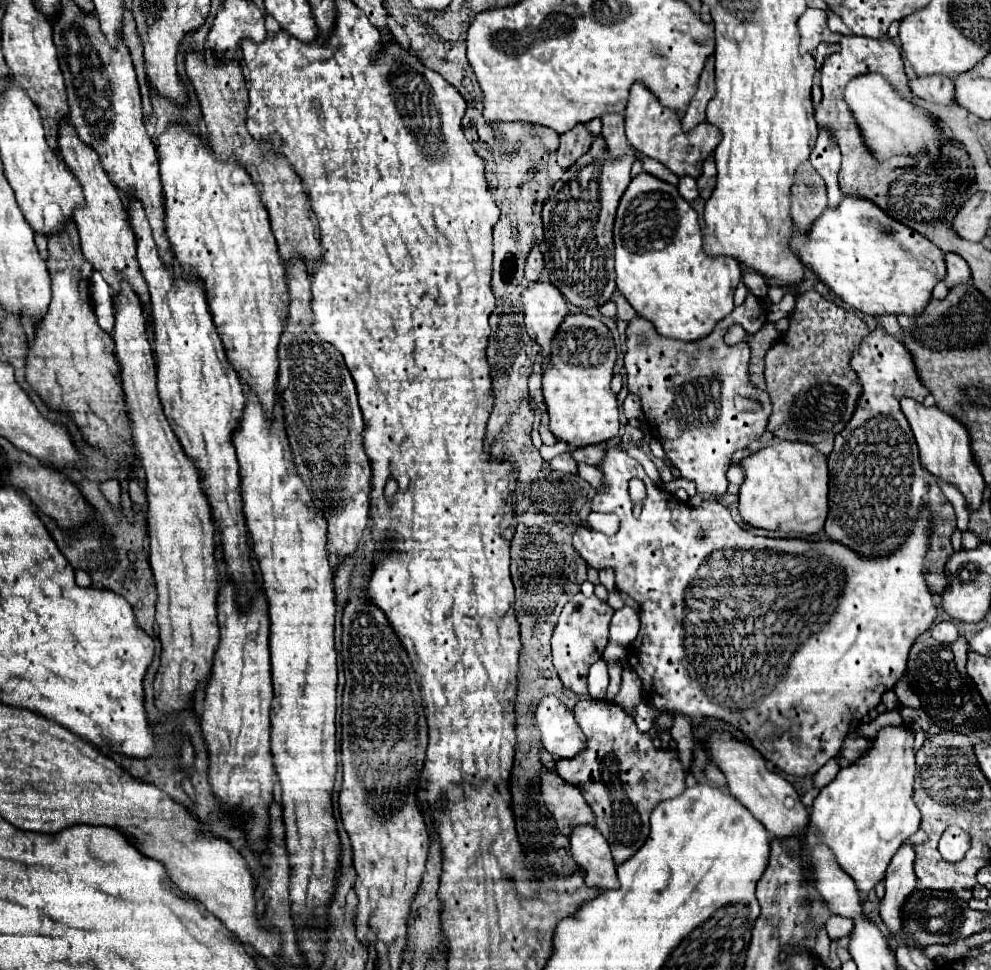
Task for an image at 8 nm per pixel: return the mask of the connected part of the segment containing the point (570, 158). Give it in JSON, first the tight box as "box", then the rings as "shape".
{"box":[556,124,594,170],"shape":[[[576,124],[572,130],[560,134],[560,148],[556,150],[558,164],[566,170],[572,166],[592,144],[594,136],[588,132],[586,124]]]}

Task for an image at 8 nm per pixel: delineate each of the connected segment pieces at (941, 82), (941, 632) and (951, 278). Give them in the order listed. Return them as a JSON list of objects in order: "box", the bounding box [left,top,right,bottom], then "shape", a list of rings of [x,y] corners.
[{"box":[908,76,956,104],"shape":[[[924,76],[908,82],[914,96],[932,104],[956,104],[954,100],[954,82],[946,76]]]},{"box":[930,620,958,644],"shape":[[[944,620],[944,622],[936,622],[932,628],[930,628],[930,634],[934,640],[942,642],[942,644],[948,644],[948,642],[954,642],[958,638],[958,630],[956,630],[956,624],[950,622],[950,620]]]},{"box":[944,254,970,288],"shape":[[[946,254],[944,260],[946,260],[946,284],[948,284],[948,288],[970,280],[970,268],[968,268],[964,258],[960,258],[958,254]]]}]

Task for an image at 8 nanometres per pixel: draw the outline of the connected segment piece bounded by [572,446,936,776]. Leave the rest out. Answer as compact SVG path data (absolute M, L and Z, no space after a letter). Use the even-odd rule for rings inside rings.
M612 446L606 448L604 460L596 466L604 474L602 488L596 492L592 500L592 512L604 512L604 514L616 514L620 518L620 528L614 536L606 536L602 532L590 530L586 526L580 526L574 532L574 548L576 552L586 560L588 566L600 570L600 568L614 568L616 570L616 588L626 592L630 598L634 598L640 604L640 632L638 638L628 646L626 660L630 668L640 676L642 680L642 696L648 704L652 704L658 710L664 712L682 712L686 714L692 724L700 724L704 716L708 718L720 718L724 722L730 722L734 728L742 730L754 748L760 750L760 754L778 766L780 770L794 774L794 776L808 776L816 774L830 758L834 758L844 738L854 732L862 718L874 710L880 704L880 696L894 688L894 684L902 678L906 670L906 660L910 646L914 640L928 630L928 626L936 618L936 606L932 602L932 592L926 586L924 580L924 558L930 548L930 536L932 536L932 512L922 508L918 516L912 522L910 532L902 538L902 544L894 552L888 552L884 556L858 556L858 552L846 548L844 544L838 544L834 540L800 540L800 538L768 538L768 536L754 536L750 530L736 524L736 520L730 516L730 510L722 506L718 500L704 500L702 508L694 510L688 504L676 500L666 490L660 490L652 484L652 480L646 476L644 468L628 456L628 452ZM632 478L640 478L646 484L646 500L642 506L640 516L632 514L632 500L628 496L628 482ZM698 530L704 530L704 542L696 540Z

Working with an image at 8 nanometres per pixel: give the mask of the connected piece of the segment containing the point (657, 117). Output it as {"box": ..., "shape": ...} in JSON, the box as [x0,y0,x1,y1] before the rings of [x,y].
{"box":[624,82,722,178],"shape":[[[642,82],[632,84],[624,118],[626,118],[626,138],[628,138],[628,142],[638,152],[646,154],[648,158],[662,162],[678,178],[680,176],[698,178],[702,174],[704,158],[714,152],[714,148],[720,144],[720,138],[722,138],[722,132],[708,122],[694,126],[690,132],[684,132],[682,126],[680,126],[678,112],[662,106],[660,100],[652,94],[652,90],[646,88],[646,84],[642,84]]]}

